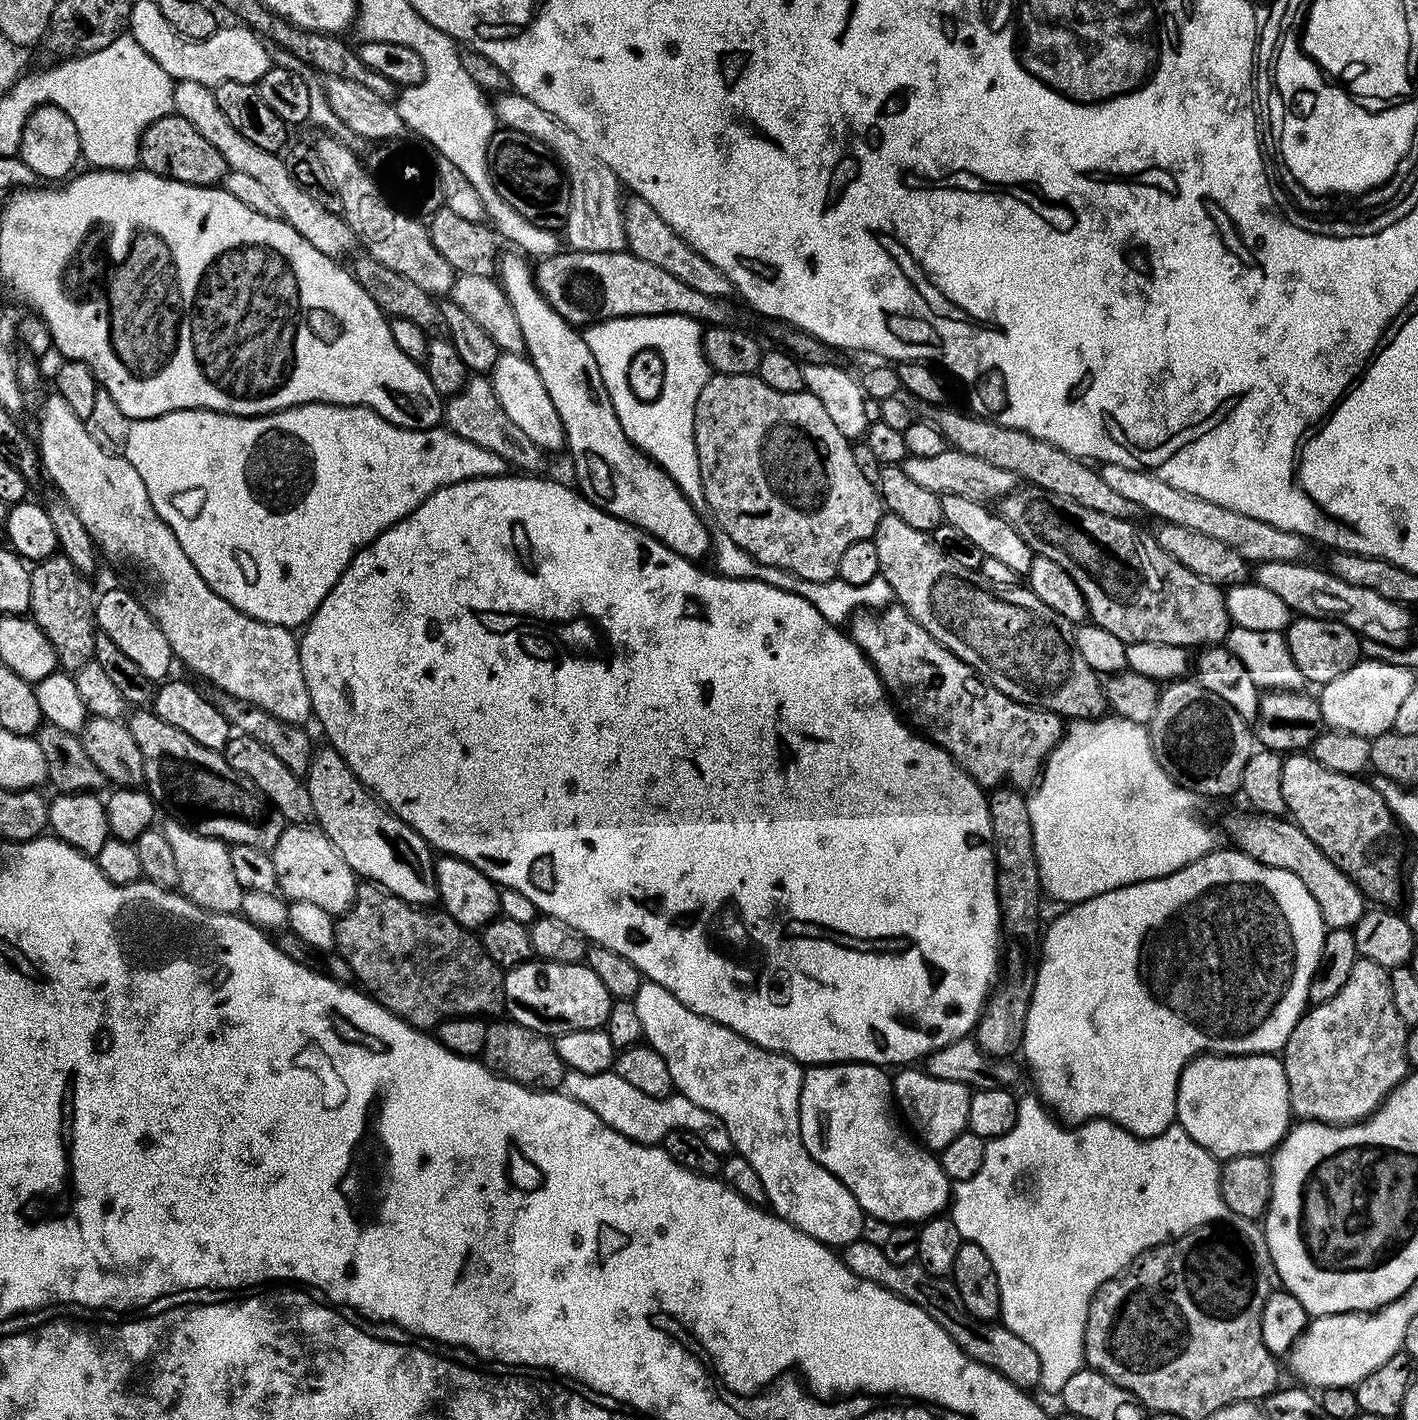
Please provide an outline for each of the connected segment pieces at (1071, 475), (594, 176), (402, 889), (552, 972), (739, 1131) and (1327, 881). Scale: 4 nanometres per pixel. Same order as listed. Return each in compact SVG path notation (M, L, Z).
M920 404L918 412L923 419L938 429L942 438L946 438L949 449L974 454L978 458L986 458L986 462L991 462L994 466L1002 466L1002 470L1010 470L1021 481L1058 494L1061 500L1078 502L1078 506L1086 506L1086 510L1098 510L1098 514L1110 514L1110 518L1129 522L1135 521L1135 516L1141 515L1140 507L1122 498L1109 486L1107 475L1100 473L1099 476L1092 469L1095 467L1081 457L1063 452L1061 448L1047 444L1045 440L1034 438L1028 432L1017 428L1007 428L994 420L981 418L967 411L966 413L955 412L948 407Z
M504 90L495 97L494 111L496 123L500 128L518 130L518 134L530 134L542 142L552 153L565 176L568 177L568 223L562 232L569 249L578 252L623 252L626 248L626 230L624 229L624 209L622 207L622 185L610 166L603 164L599 158L554 114L546 114L542 106L530 102L530 98L520 95L515 90Z
M330 746L317 751L312 758L312 765L308 767L306 783L310 790L310 798L314 802L316 824L320 831L338 846L338 854L346 858L346 866L354 870L361 881L380 885L391 896L397 896L407 904L417 906L432 906L438 900L438 886L436 885L436 866L434 852L428 843L414 831L412 827L389 812L364 784L353 774L350 766Z
M533 958L504 974L504 1012L514 1021L545 1036L558 1037L574 1030L604 1028L613 997L587 963L563 964Z
M651 982L641 983L638 994L634 997L634 1003L638 1010L638 1022L642 1022L644 1040L647 1041L651 1048L658 1050L658 1054L662 1054L662 1059L666 1061L666 1066L670 1070L673 1089L679 1095L690 1098L690 1102L694 1102L694 1106L702 1106L702 1110L710 1110L710 1114L717 1116L722 1122L722 1126L726 1126L726 1130L732 1139L733 1149L739 1155L744 1156L746 1162L750 1162L750 1166L754 1166L754 1170L758 1170L758 1178L762 1178L762 1186L766 1186L766 1194L768 1195L768 1204L771 1211L775 1215L781 1216L786 1222L790 1222L798 1230L810 1234L810 1238L828 1245L833 1250L842 1250L850 1242L861 1239L865 1235L864 1220L866 1221L866 1214L860 1209L860 1203L856 1201L854 1194L850 1194L850 1190L842 1181L834 1178L834 1174L830 1174L830 1170L823 1168L808 1153L806 1146L802 1142L802 1134L800 1133L800 1091L802 1090L805 1069L790 1057L781 1054L781 1052L766 1050L762 1046L758 1046L746 1038L742 1038L742 1034L738 1034L734 1030L730 1030L710 1018L702 1018L698 1014L694 1014L694 1010L682 1006L682 1002L678 1002L678 998L674 998L674 994L670 994L670 990L666 990L657 984Z
M1254 810L1243 811L1228 820L1228 836L1236 843L1233 845L1266 866L1290 870L1290 874L1310 890L1314 902L1318 902L1318 910L1328 928L1355 928L1366 911L1366 898L1350 877L1342 874L1342 870L1338 870L1338 866L1334 866L1291 819L1266 816Z

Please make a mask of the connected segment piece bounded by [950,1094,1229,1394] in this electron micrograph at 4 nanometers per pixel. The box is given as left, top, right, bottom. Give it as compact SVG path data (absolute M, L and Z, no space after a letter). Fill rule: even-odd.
M1029 1094L1025 1100L1018 1103L1018 1118L1014 1126L1006 1134L995 1136L986 1143L986 1158L982 1158L982 1170L974 1174L974 1178L959 1181L950 1192L950 1218L954 1226L958 1226L961 1241L977 1244L986 1250L986 1258L994 1262L994 1274L998 1274L998 1290L1000 1291L1000 1315L1004 1327L1010 1329L1022 1342L1027 1342L1038 1354L1038 1362L1042 1362L1042 1378L1040 1388L1043 1391L1058 1394L1062 1386L1078 1370L1085 1367L1084 1362L1084 1331L1088 1317L1088 1304L1095 1292L1110 1278L1123 1272L1133 1260L1137 1260L1149 1248L1157 1248L1170 1240L1190 1234L1196 1228L1205 1224L1215 1224L1223 1221L1229 1215L1226 1202L1220 1189L1220 1164L1217 1157L1210 1155L1186 1130L1173 1126L1160 1133L1159 1136L1141 1138L1133 1132L1112 1123L1105 1118L1102 1120L1086 1120L1075 1126L1065 1126L1049 1109L1043 1100Z

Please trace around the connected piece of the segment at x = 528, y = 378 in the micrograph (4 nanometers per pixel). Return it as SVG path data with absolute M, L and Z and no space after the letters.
M503 353L496 360L490 379L494 394L498 394L498 402L502 410L506 410L510 422L514 422L514 426L519 426L522 434L530 438L530 442L545 450L565 447L564 426L558 416L558 410L554 410L554 402L550 402L550 394L546 394L546 386L542 386L542 378L538 378L538 370L527 355Z

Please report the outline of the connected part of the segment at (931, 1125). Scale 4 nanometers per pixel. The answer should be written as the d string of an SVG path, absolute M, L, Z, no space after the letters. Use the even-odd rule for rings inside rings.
M904 1066L897 1072L900 1073L891 1077L892 1094L915 1139L929 1150L950 1146L950 1142L954 1142L954 1138L967 1129L973 1089L962 1082L945 1082L943 1078L934 1078L916 1066Z

